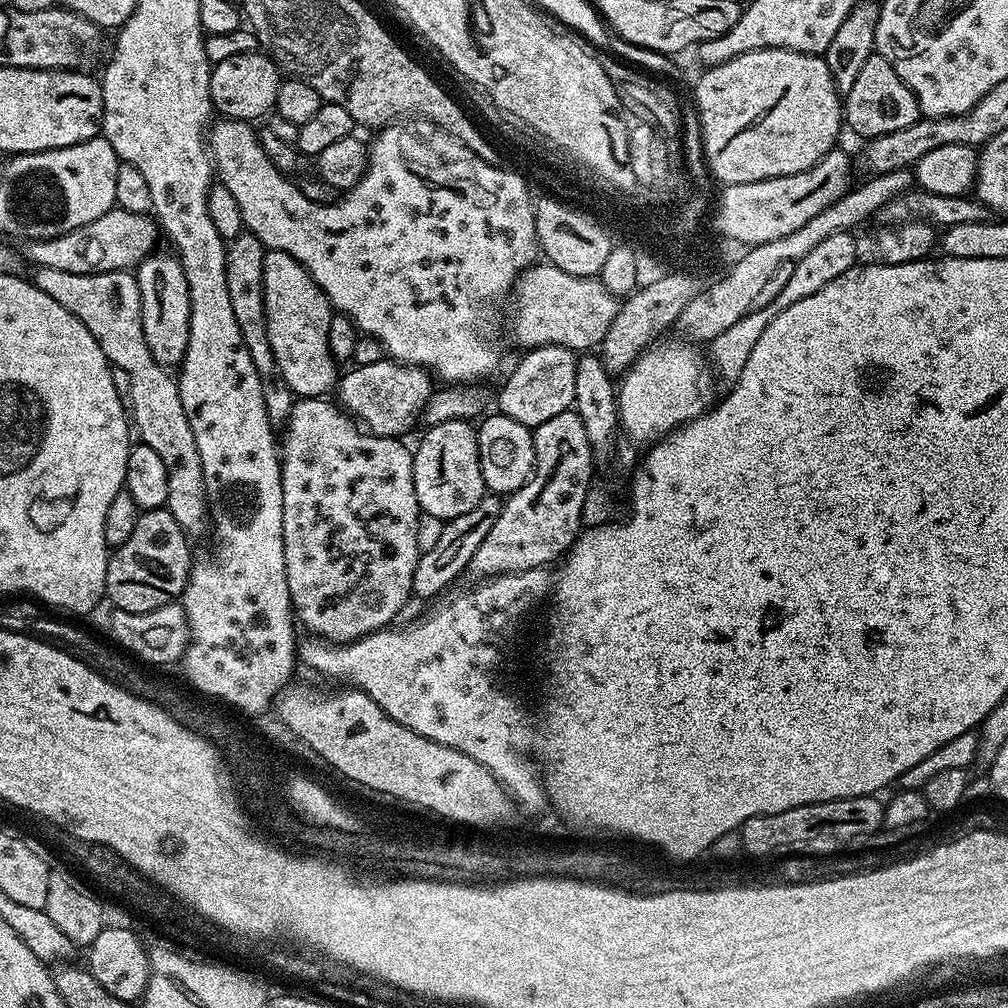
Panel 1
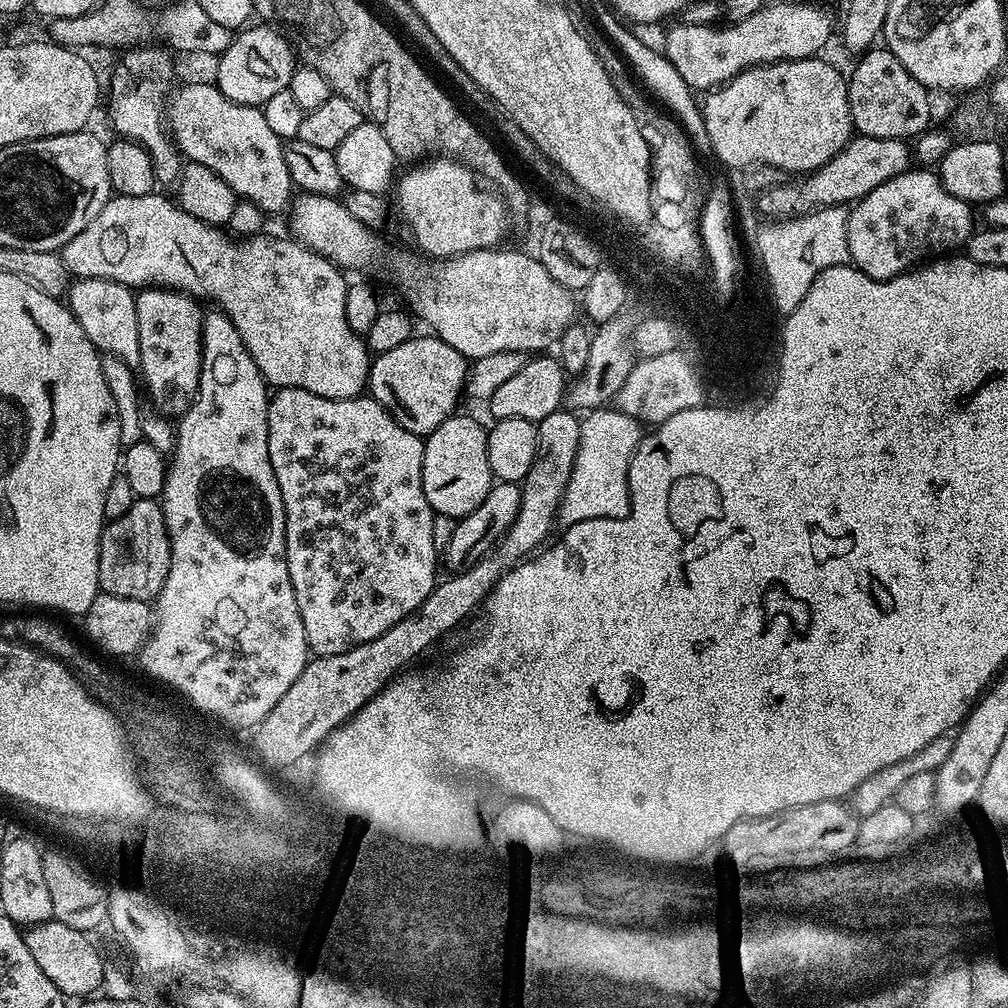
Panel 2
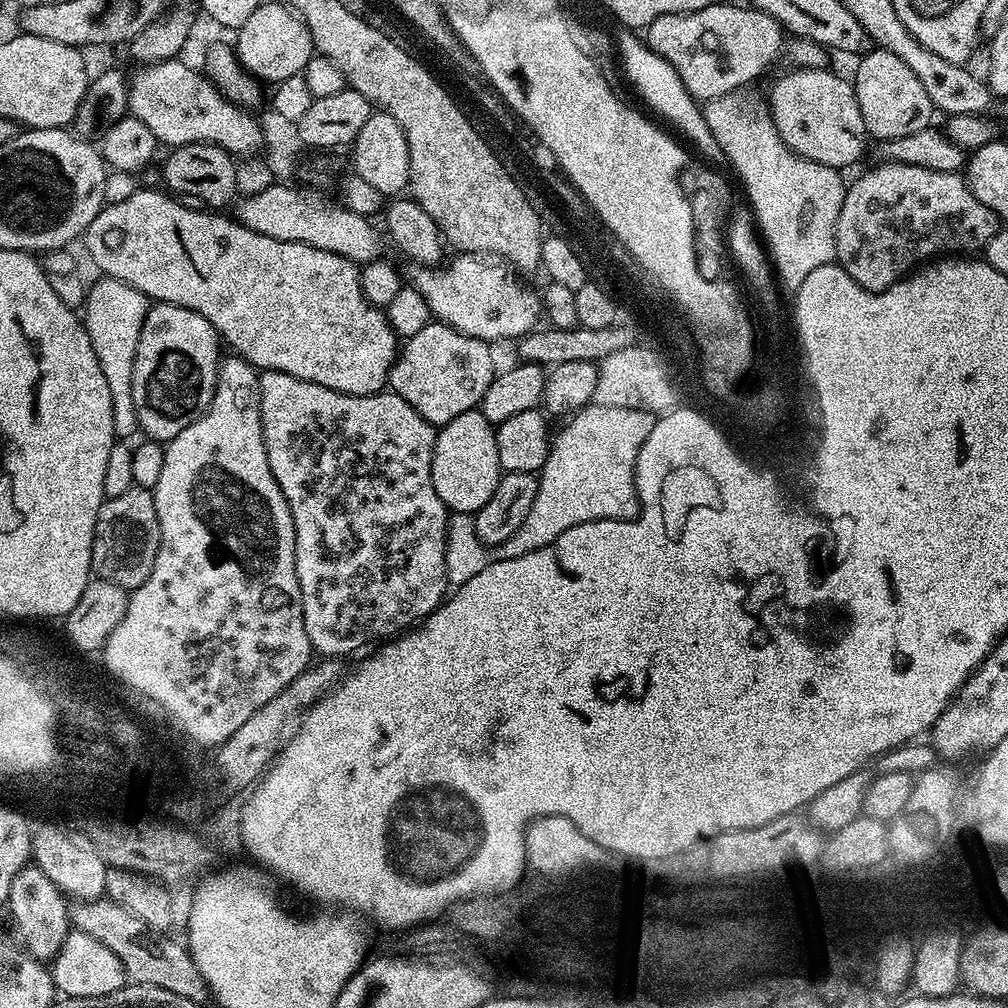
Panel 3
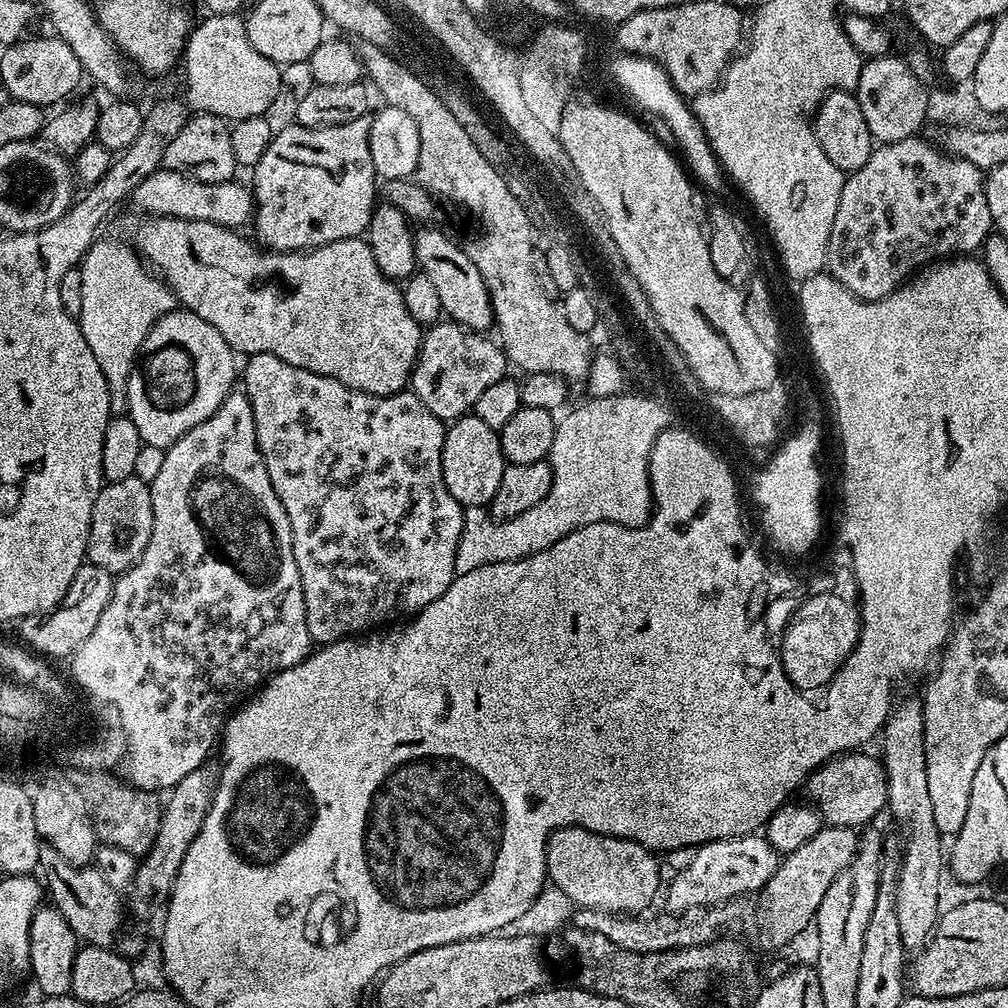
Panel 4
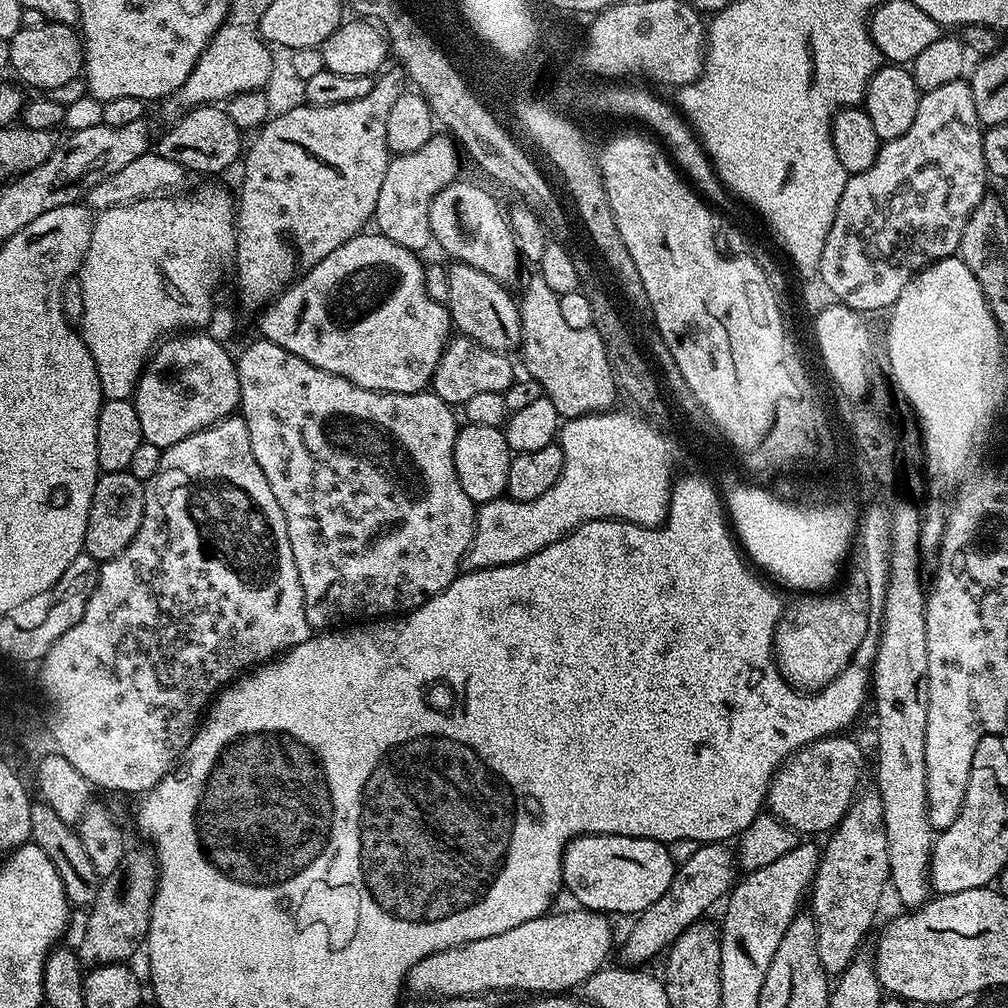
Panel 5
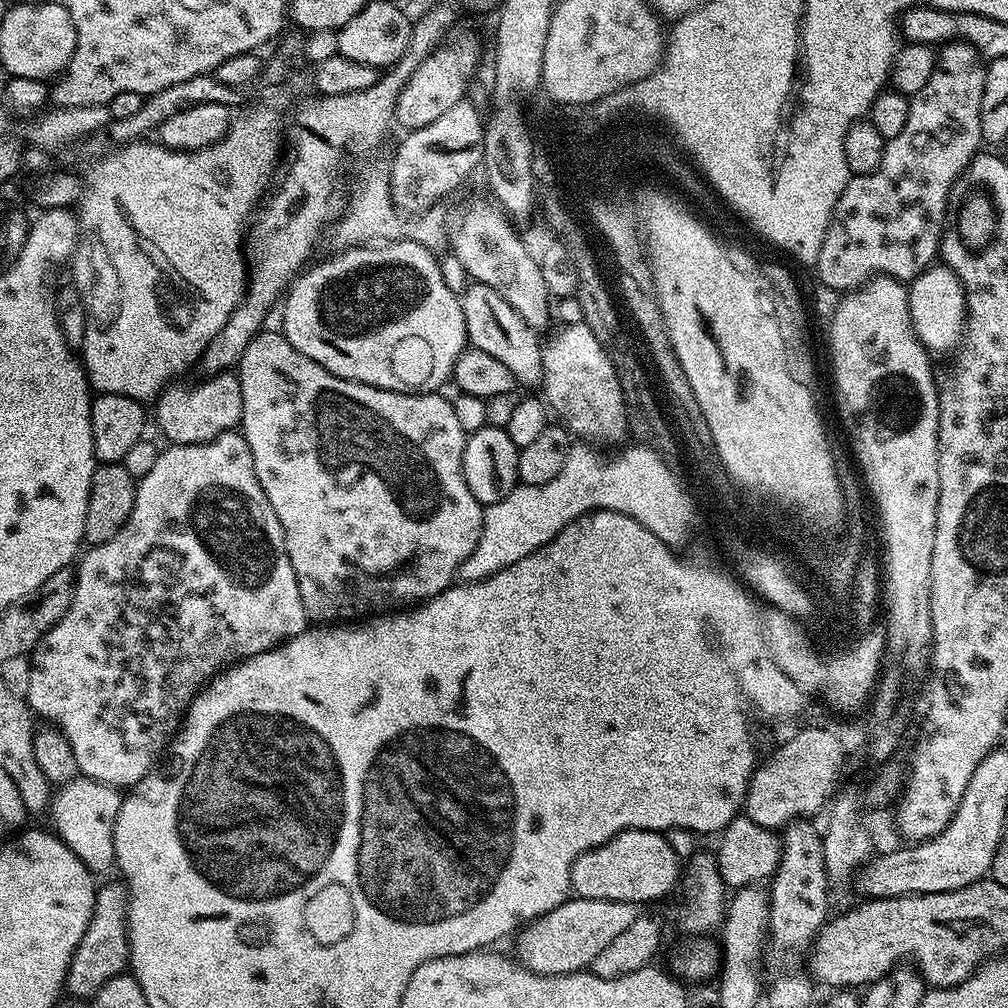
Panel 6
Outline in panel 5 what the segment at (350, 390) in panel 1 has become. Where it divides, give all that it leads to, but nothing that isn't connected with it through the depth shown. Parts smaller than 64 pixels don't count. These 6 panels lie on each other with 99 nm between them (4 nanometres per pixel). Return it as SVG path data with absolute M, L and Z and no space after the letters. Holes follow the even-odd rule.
M456 334L444 347L442 358L432 375L430 390L442 402L453 406L463 406L474 394L486 392L505 392L517 379L518 373L512 369L511 355L487 349L471 338Z

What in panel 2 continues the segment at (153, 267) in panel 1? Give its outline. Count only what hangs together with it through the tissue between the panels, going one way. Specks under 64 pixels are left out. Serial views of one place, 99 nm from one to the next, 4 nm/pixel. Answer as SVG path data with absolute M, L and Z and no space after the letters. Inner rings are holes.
M141 288L135 293L135 300L140 347L138 372L142 377L147 399L148 396L152 399L152 404L156 407L153 409L159 415L165 418L179 418L196 399L202 374L204 312L193 297L185 292L175 292L173 288Z

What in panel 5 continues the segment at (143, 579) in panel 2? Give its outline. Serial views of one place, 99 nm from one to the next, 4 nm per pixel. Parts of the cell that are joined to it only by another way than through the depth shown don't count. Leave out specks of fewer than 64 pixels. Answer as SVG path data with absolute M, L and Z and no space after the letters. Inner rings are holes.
M101 472L96 477L94 498L90 502L90 514L86 526L84 552L103 562L122 554L126 546L136 534L138 526L142 526L144 513L144 485L145 481L134 478L134 474L127 472Z

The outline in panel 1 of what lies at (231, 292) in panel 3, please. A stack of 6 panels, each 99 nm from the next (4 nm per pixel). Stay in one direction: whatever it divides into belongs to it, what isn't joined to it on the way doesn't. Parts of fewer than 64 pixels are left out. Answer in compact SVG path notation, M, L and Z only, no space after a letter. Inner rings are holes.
M112 207L102 218L78 226L64 236L45 240L30 240L23 245L25 261L39 268L64 270L67 274L94 274L95 272L135 269L136 265L153 251L158 237L158 225L151 215L130 214L130 210ZM265 251L264 254L264 296L265 318L268 320L268 338L270 350L274 350L274 358L286 386L290 386L292 395L297 398L324 398L328 391L338 384L338 361L330 354L330 322L334 315L332 303L326 298L324 291L317 286L314 278L290 254L285 252Z

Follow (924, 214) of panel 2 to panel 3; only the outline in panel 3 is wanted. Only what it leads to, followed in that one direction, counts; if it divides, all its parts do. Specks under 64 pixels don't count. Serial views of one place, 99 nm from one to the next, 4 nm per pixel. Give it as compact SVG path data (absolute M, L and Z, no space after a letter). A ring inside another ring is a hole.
M891 162L877 165L877 168L862 173L853 184L851 181L847 185L842 210L838 210L835 263L844 268L846 274L858 282L858 286L871 292L885 292L921 262L944 258L949 254L979 253L986 242L990 242L990 238L1000 231L1000 217L990 210L990 206L982 206L982 202L974 198L967 179L960 172L939 172L926 170L922 166Z

